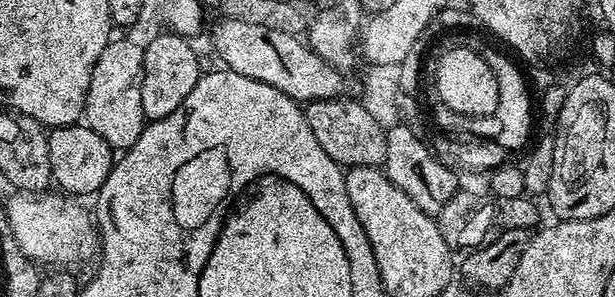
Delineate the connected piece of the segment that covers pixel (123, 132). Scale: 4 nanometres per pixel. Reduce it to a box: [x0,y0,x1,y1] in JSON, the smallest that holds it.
[83,62,147,150]

